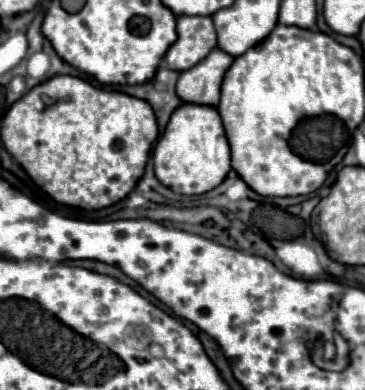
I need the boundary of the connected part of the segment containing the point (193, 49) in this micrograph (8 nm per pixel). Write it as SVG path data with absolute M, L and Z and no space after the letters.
M179 16L177 42L165 54L171 70L183 72L201 62L217 46L217 34L209 16Z

